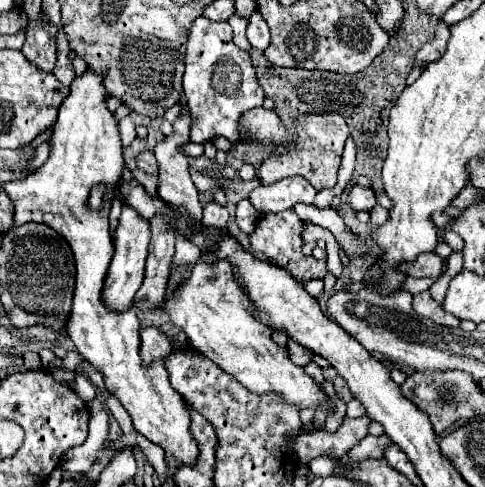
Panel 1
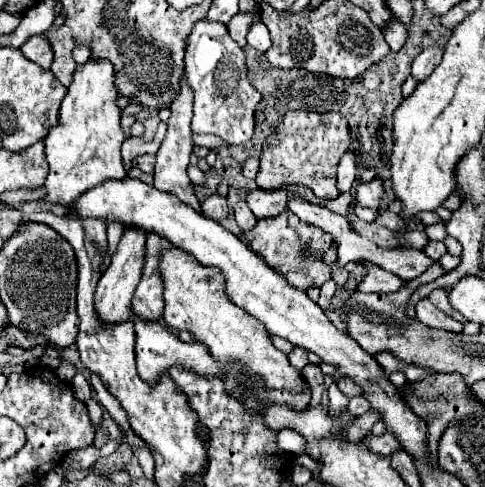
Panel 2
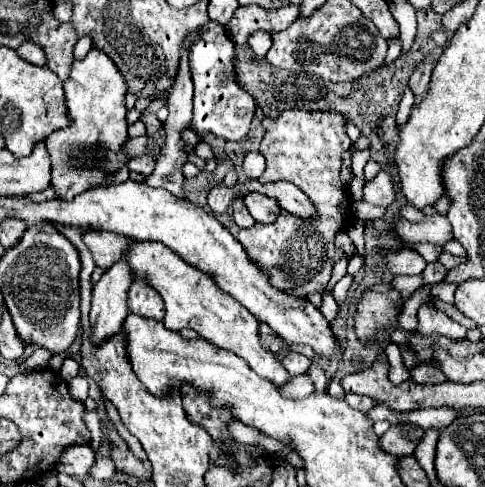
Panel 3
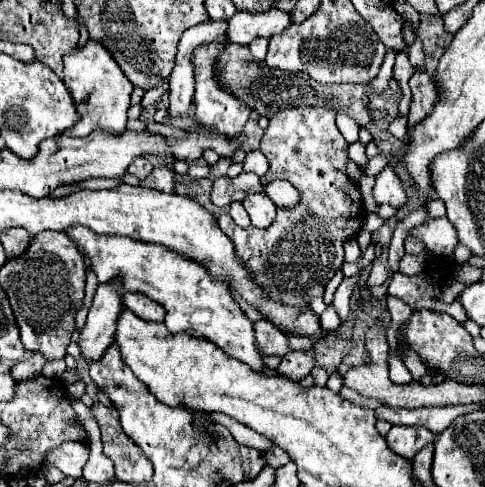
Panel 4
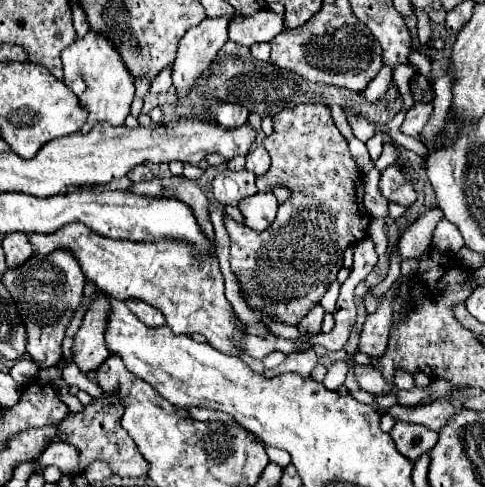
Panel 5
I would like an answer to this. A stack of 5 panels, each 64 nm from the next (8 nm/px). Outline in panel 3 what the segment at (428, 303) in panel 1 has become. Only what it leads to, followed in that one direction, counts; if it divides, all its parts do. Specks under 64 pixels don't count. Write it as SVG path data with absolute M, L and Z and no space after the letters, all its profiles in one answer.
M420 306L420 310L418 310L418 332L424 336L444 334L444 336L454 338L454 340L460 340L466 336L464 326L450 320L446 314L442 314L434 306Z

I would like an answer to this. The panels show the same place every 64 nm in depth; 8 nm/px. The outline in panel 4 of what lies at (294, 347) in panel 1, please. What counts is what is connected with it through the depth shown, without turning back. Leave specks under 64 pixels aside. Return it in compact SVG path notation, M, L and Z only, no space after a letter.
M300 350L300 352L288 352L280 366L278 366L278 372L282 376L288 376L292 380L300 380L304 376L310 374L310 370L314 368L314 352L306 352L306 350Z

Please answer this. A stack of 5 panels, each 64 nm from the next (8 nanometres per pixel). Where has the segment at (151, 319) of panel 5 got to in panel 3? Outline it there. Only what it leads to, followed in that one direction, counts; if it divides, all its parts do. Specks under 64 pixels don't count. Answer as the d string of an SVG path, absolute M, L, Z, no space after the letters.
M134 280L128 292L128 308L142 318L164 318L164 302L160 300L160 294L148 284L148 280Z

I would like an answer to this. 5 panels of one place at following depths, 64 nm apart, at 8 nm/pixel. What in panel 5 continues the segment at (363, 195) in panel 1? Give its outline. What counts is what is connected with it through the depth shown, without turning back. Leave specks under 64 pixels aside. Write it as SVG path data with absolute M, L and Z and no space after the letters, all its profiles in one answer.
M394 164L388 166L380 176L380 194L386 200L396 202L396 204L406 206L406 208L416 200L416 192L414 192L410 180Z

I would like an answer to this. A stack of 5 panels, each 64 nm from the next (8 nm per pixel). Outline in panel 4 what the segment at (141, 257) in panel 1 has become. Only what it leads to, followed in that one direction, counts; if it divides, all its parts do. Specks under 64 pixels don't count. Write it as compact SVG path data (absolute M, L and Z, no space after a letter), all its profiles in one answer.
M112 280L112 284L98 284L86 326L80 330L80 348L86 360L98 360L114 342L120 312L124 312L120 284L116 284L116 280Z

